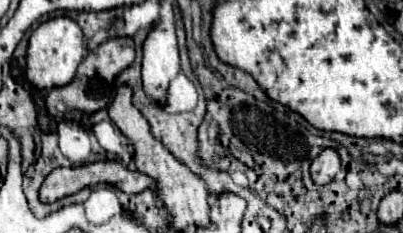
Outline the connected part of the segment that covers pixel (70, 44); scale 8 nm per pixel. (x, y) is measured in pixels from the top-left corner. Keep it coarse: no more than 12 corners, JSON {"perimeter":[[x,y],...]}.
{"perimeter":[[70,17],[42,23],[28,41],[26,79],[38,89],[74,79],[86,55]]}

